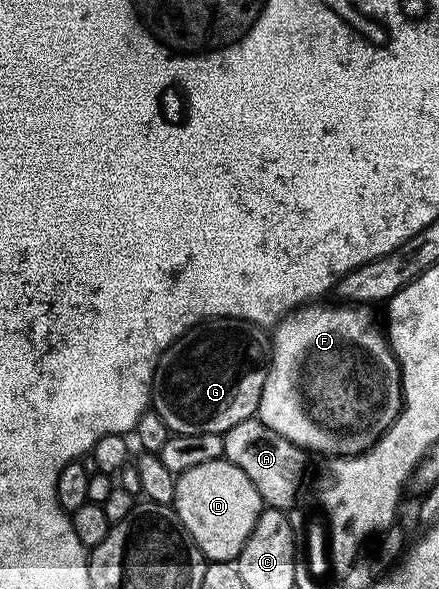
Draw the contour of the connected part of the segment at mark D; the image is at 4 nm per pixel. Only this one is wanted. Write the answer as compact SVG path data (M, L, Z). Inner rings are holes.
M223 458L214 462L202 462L202 466L194 466L190 470L176 476L176 499L174 501L176 514L184 523L184 528L192 536L200 552L208 562L232 562L240 555L242 546L250 538L254 526L262 511L262 501L254 482L238 470L230 461Z

